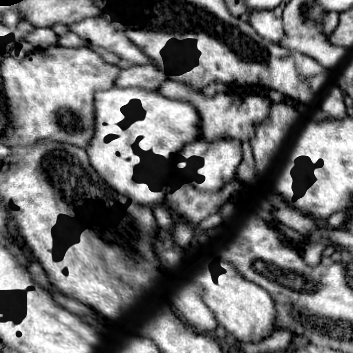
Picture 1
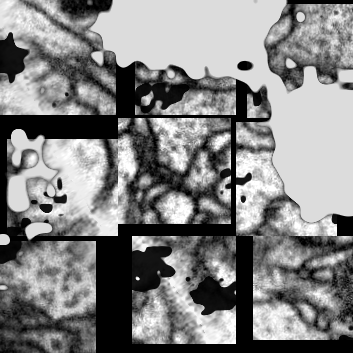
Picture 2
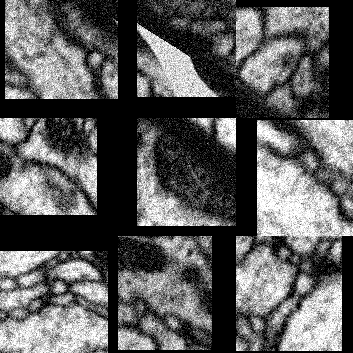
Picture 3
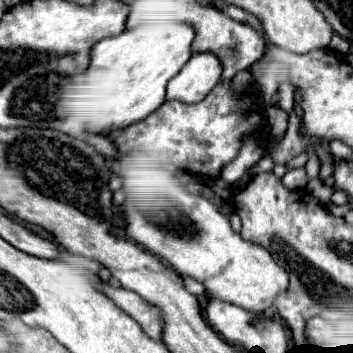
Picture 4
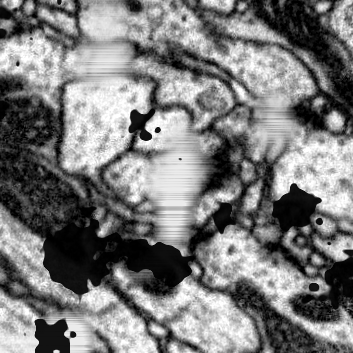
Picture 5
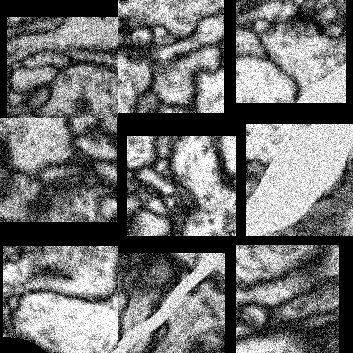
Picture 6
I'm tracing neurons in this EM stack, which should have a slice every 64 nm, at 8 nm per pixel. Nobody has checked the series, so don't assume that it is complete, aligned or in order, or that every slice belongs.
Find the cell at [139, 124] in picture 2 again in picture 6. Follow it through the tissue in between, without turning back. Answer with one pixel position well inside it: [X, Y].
[146, 108]

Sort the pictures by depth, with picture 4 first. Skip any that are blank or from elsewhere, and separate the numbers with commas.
4, 5, 3, 1, 6, 2

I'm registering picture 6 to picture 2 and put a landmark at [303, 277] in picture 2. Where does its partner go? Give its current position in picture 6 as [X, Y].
[21, 264]

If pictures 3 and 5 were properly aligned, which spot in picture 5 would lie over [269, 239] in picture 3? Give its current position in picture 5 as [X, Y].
[247, 96]

